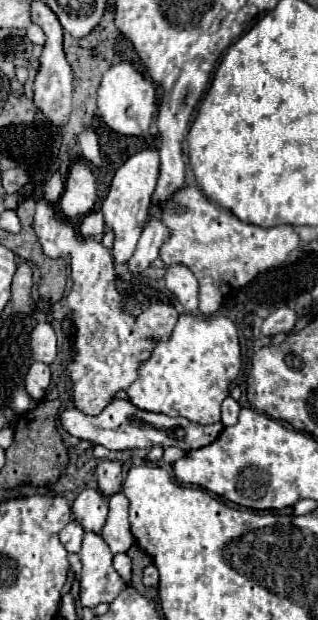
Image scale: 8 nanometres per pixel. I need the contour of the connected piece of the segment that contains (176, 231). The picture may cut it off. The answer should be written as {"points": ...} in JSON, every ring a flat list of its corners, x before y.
{"points":[[184,185,172,197,158,203,160,219,168,227,170,237,160,247,160,259,166,267,176,263,188,267,200,283,200,313,212,315,220,309,224,297,250,283,258,273,278,267,292,251,298,249,300,237,290,225,262,229,242,223,228,209,210,201,198,187]]}

